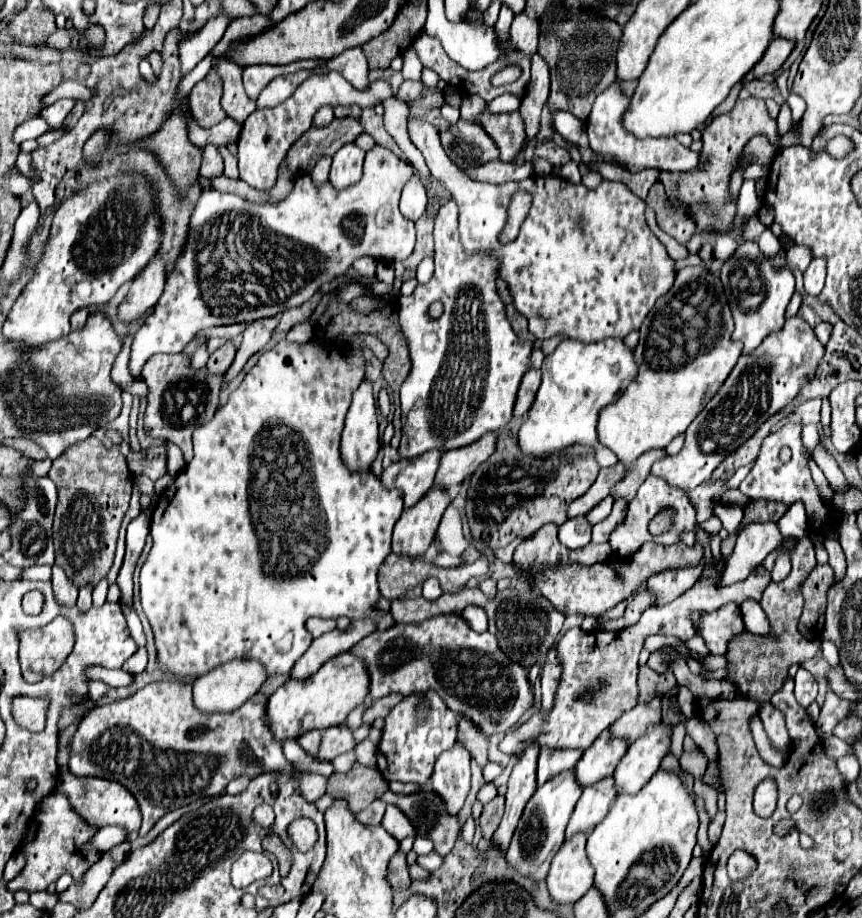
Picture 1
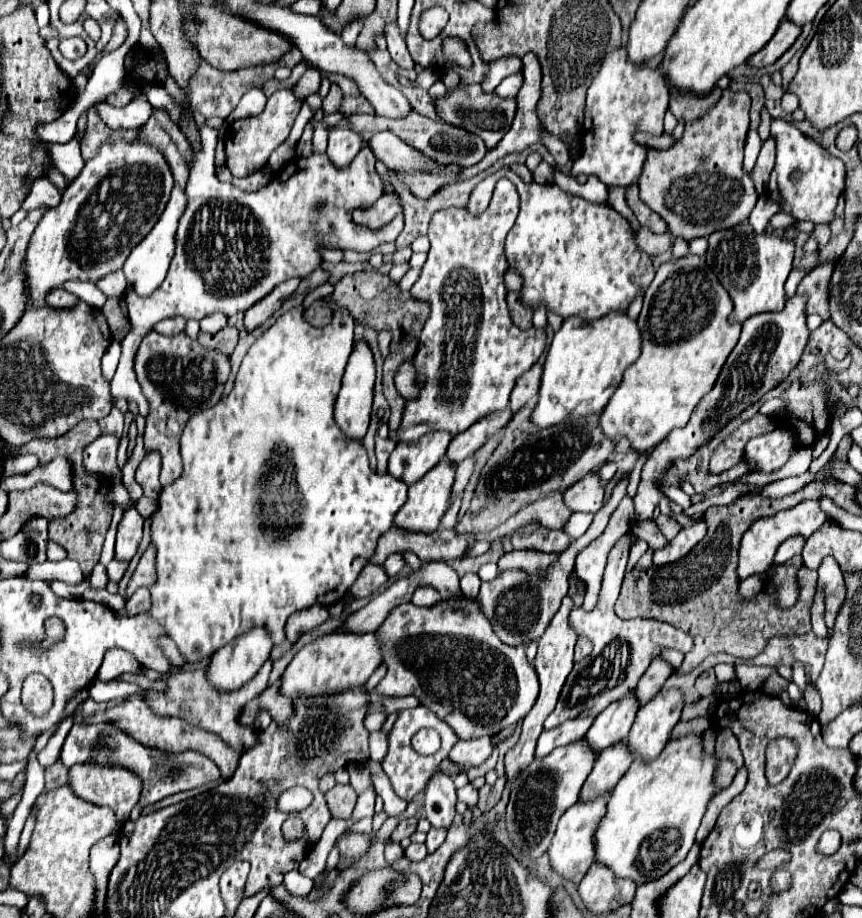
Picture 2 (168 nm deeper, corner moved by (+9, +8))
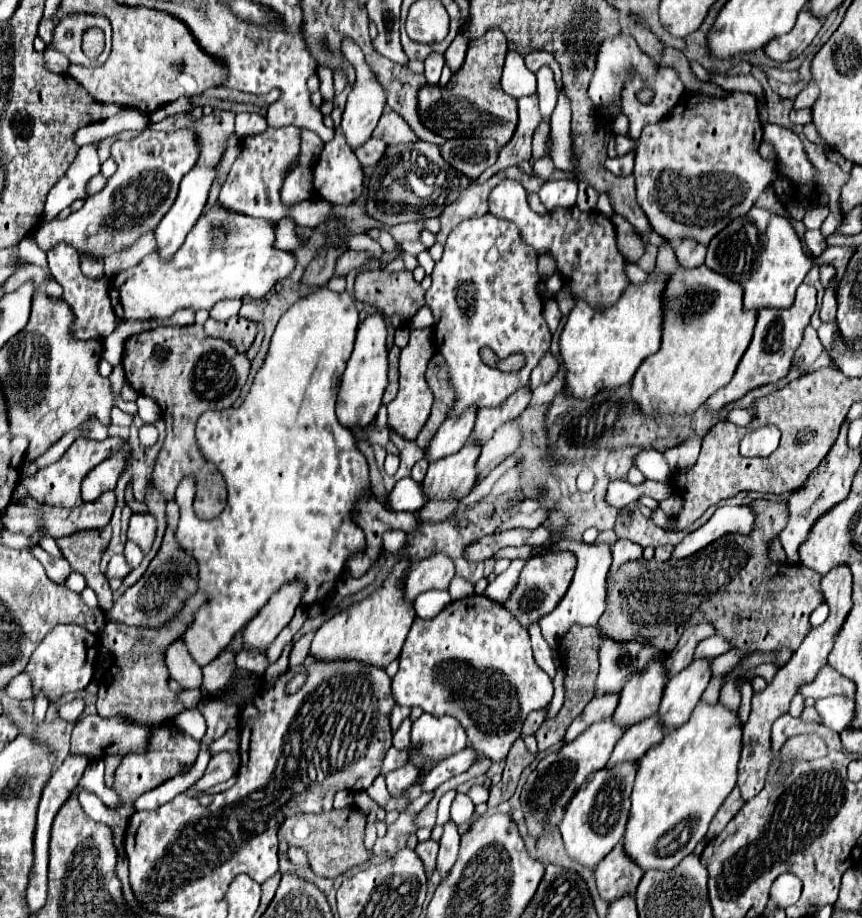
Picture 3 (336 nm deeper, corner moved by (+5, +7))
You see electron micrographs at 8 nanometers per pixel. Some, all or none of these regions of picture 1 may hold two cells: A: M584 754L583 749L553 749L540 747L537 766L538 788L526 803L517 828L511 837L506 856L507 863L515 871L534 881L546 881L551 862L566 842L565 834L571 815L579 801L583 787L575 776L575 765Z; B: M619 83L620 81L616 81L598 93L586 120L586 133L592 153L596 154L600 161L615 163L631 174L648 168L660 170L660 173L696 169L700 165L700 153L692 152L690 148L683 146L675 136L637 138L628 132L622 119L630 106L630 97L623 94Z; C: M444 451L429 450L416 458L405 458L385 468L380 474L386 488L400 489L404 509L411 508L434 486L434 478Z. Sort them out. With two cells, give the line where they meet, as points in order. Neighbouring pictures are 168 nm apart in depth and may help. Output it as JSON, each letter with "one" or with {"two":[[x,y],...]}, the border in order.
{"A":{"two":[[573,769],[560,771],[538,785]]},"B":"one","C":"one"}

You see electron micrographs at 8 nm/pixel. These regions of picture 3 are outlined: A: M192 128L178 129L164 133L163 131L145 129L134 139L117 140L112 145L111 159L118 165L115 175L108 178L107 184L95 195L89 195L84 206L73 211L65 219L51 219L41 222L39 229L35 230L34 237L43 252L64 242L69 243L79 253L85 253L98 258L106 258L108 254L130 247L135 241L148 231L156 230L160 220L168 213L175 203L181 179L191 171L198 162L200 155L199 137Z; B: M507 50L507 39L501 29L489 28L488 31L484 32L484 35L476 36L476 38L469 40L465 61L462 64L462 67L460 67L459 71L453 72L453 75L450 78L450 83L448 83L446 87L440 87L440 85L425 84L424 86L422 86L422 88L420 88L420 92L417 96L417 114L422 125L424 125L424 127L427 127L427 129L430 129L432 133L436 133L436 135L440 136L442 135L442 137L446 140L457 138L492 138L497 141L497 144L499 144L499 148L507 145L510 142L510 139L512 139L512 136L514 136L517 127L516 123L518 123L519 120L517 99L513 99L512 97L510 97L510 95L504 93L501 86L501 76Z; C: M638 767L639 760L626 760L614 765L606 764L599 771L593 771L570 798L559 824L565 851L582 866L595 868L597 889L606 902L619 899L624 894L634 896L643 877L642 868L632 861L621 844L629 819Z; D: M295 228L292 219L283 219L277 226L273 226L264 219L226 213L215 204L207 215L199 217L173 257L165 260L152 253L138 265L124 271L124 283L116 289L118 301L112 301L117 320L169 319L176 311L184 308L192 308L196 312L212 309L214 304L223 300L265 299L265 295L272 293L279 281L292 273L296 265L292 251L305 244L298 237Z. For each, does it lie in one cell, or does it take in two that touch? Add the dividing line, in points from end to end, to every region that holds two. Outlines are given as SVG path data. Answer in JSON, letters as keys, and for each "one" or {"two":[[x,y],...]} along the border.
{"A":"one","B":"one","C":{"two":[[620,843],[618,842],[595,867]]},"D":{"two":[[275,226],[272,244],[276,248],[291,252]]}}

